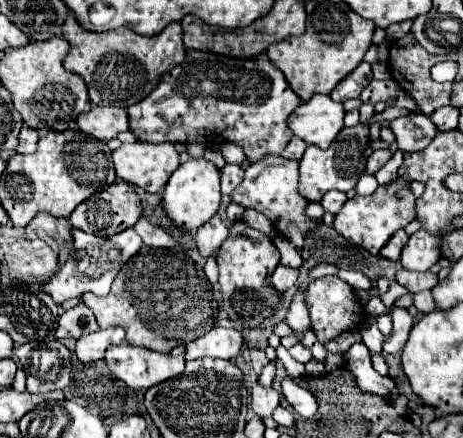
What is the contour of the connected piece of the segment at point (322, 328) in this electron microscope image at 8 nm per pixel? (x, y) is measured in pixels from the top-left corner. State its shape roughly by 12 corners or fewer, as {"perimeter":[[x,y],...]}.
{"perimeter":[[337,275],[303,293],[319,343],[359,327],[365,315]]}

